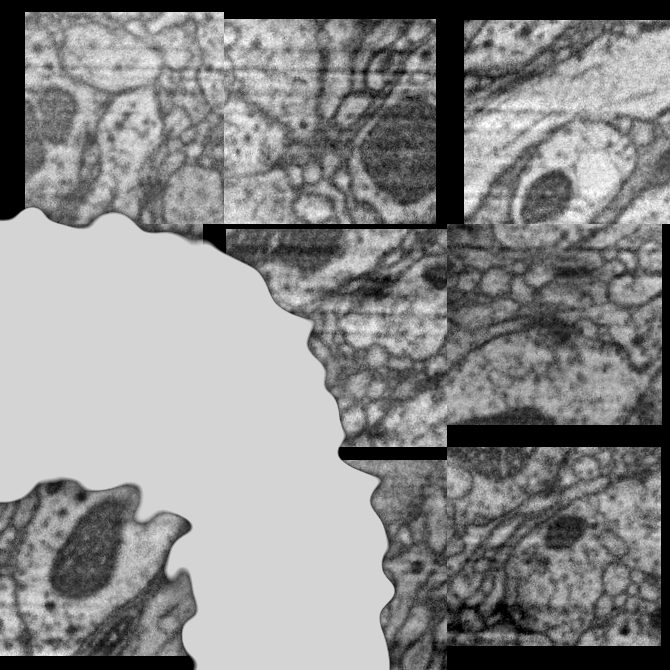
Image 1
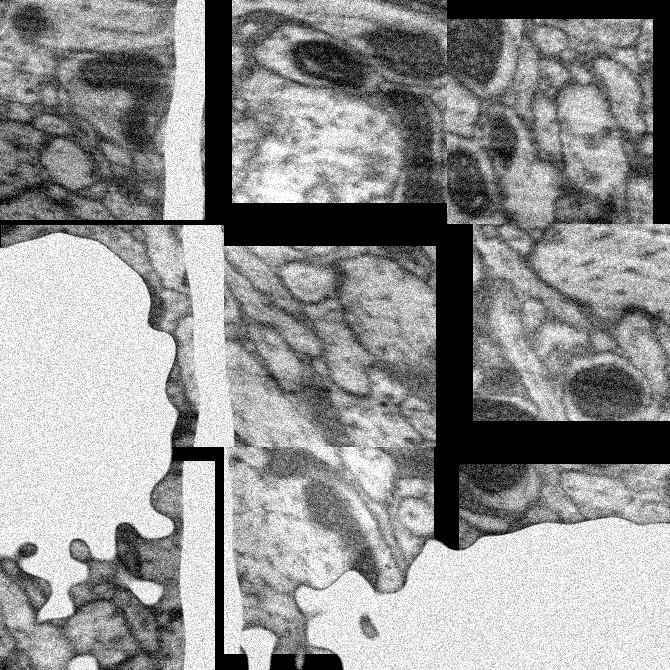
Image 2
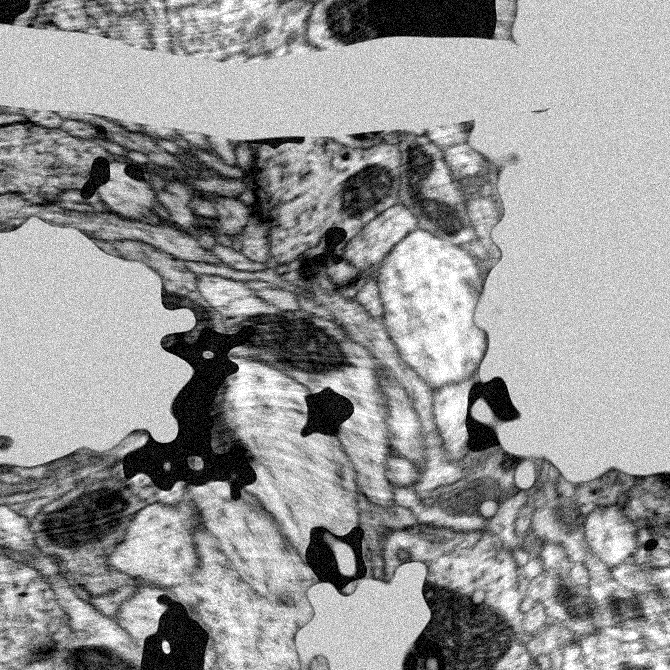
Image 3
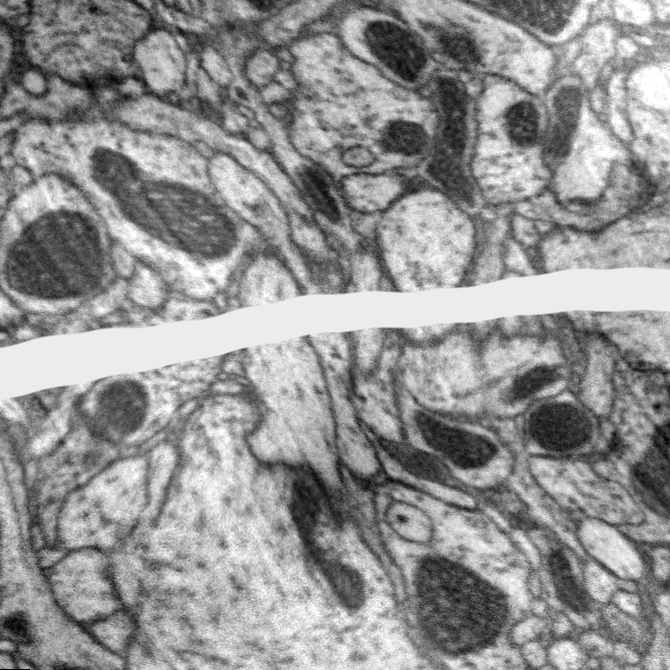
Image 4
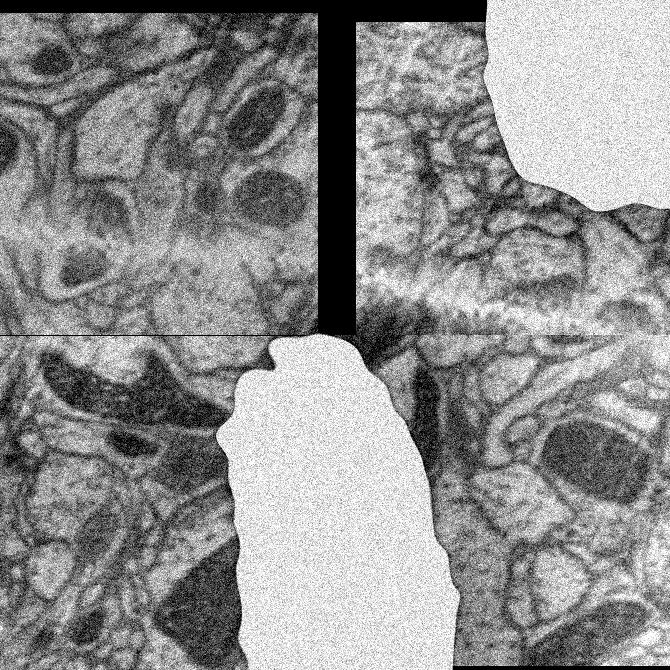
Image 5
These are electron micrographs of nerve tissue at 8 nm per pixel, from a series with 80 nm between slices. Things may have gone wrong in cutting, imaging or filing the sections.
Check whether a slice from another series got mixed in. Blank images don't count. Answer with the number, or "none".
1

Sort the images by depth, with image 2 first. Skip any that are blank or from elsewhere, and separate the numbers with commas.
2, 4, 3, 5

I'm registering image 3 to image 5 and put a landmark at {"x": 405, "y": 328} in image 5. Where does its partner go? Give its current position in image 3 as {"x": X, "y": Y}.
{"x": 260, "y": 329}

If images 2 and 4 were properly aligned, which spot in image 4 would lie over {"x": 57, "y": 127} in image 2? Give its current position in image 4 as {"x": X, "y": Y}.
{"x": 168, "y": 15}

